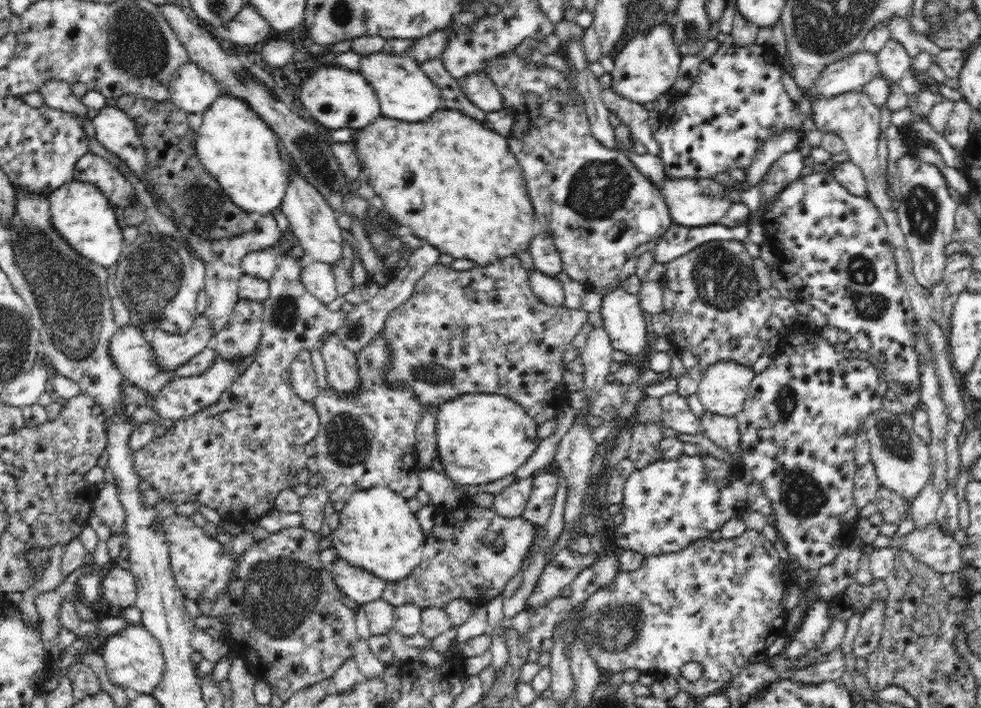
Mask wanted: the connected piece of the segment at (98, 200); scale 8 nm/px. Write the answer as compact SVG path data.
M68 182L54 190L49 198L54 228L78 254L104 268L117 264L123 251L122 229L114 215L113 205L96 186L86 182Z

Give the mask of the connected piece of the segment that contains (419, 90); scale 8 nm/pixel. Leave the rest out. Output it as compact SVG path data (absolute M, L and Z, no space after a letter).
M372 53L360 59L360 73L375 90L383 117L408 123L425 122L430 120L436 111L444 108L441 88L432 82L412 57Z

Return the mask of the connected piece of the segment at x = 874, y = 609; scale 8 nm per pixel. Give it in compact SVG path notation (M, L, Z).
M876 599L862 613L860 629L853 645L853 654L856 658L871 656L879 647L884 632L886 607L883 599Z

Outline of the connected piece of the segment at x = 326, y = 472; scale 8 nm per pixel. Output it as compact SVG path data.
M384 328L374 334L374 338L364 344L362 350L354 353L358 365L356 390L348 394L339 394L329 385L313 398L312 404L318 413L318 432L314 436L317 446L315 460L318 464L317 477L319 484L329 492L329 511L340 512L348 498L354 492L372 487L386 487L396 491L405 499L415 496L421 488L418 472L421 470L417 457L415 428L418 424L422 405L410 384L388 382L384 380L389 362L391 348L384 335Z

